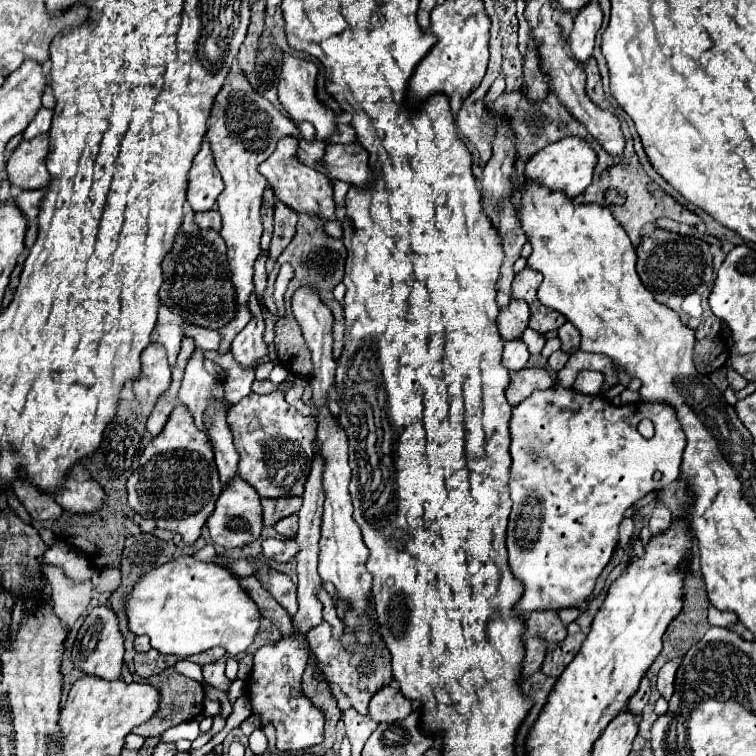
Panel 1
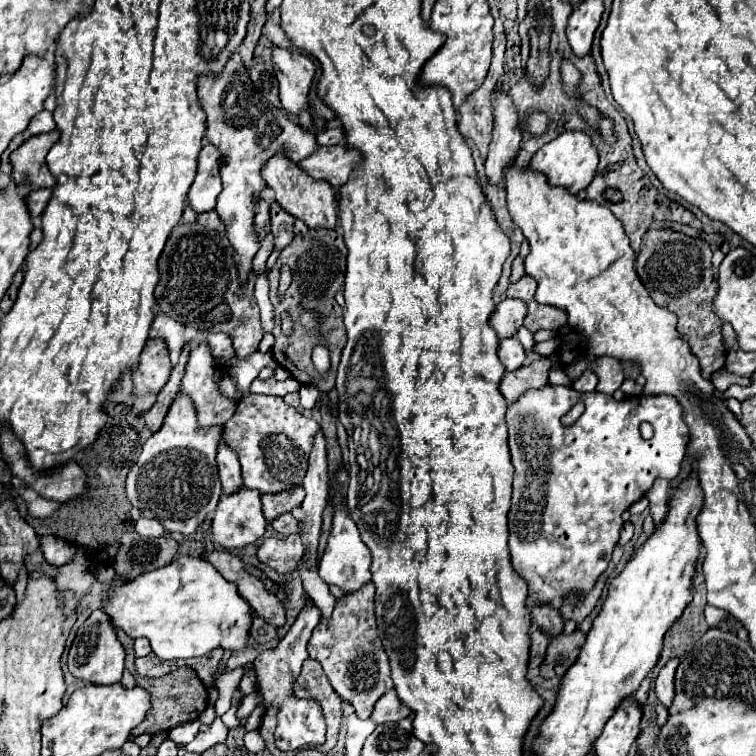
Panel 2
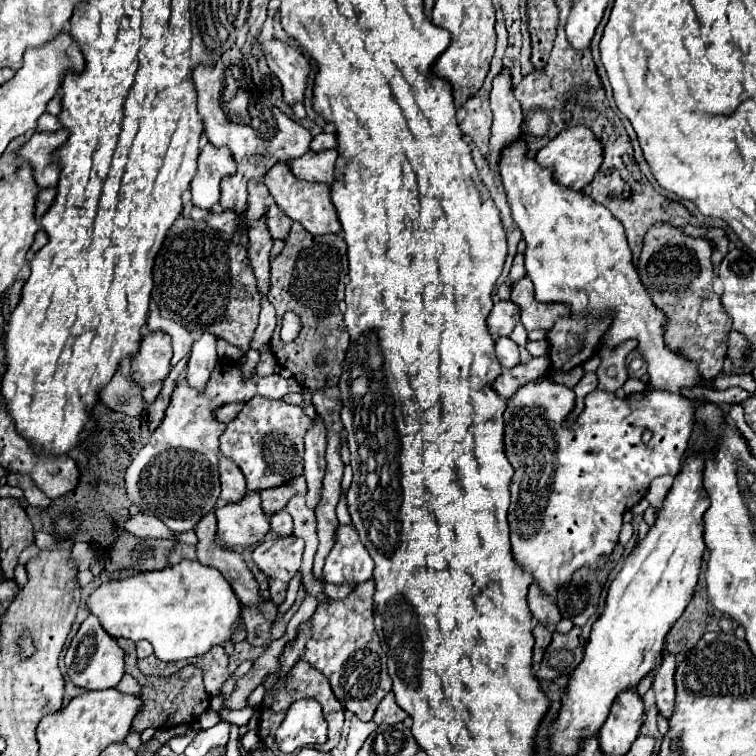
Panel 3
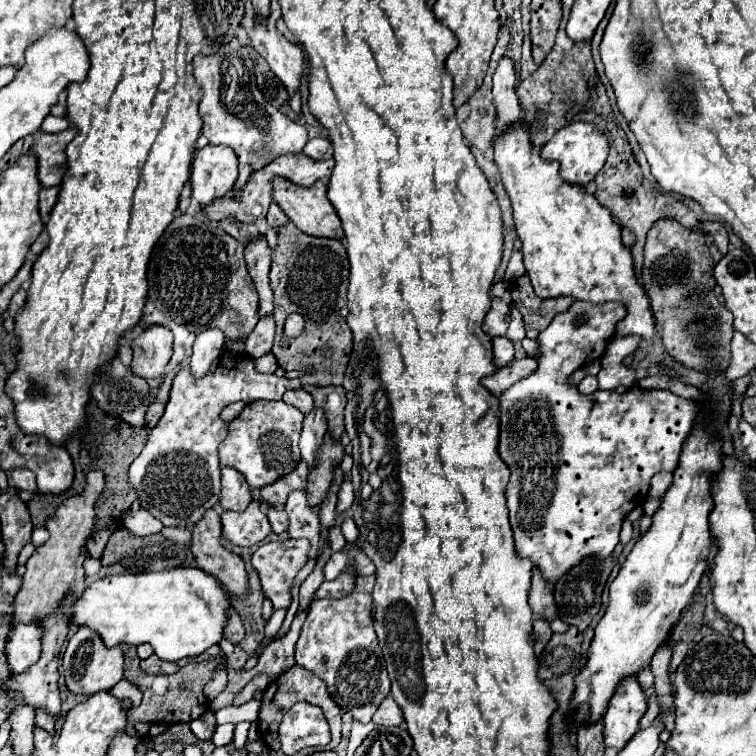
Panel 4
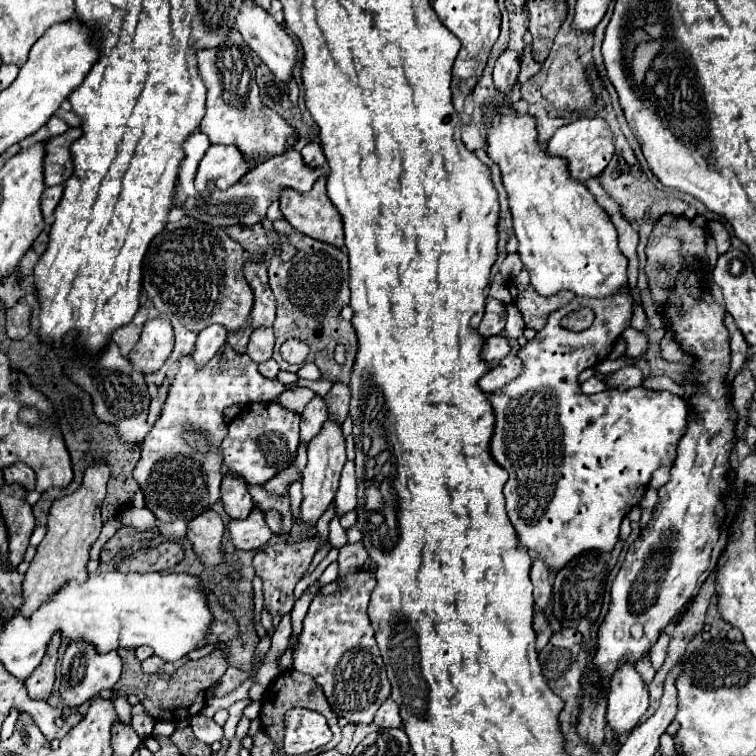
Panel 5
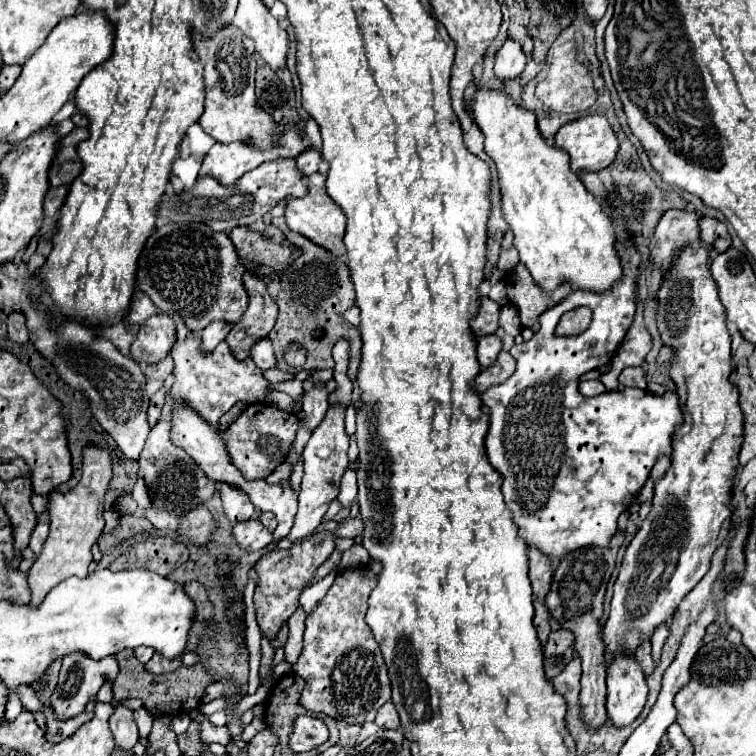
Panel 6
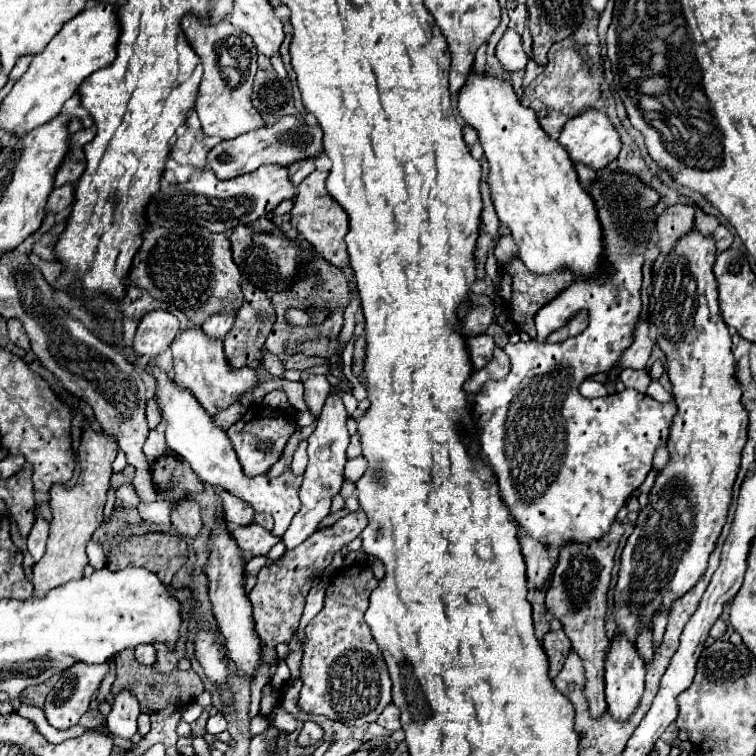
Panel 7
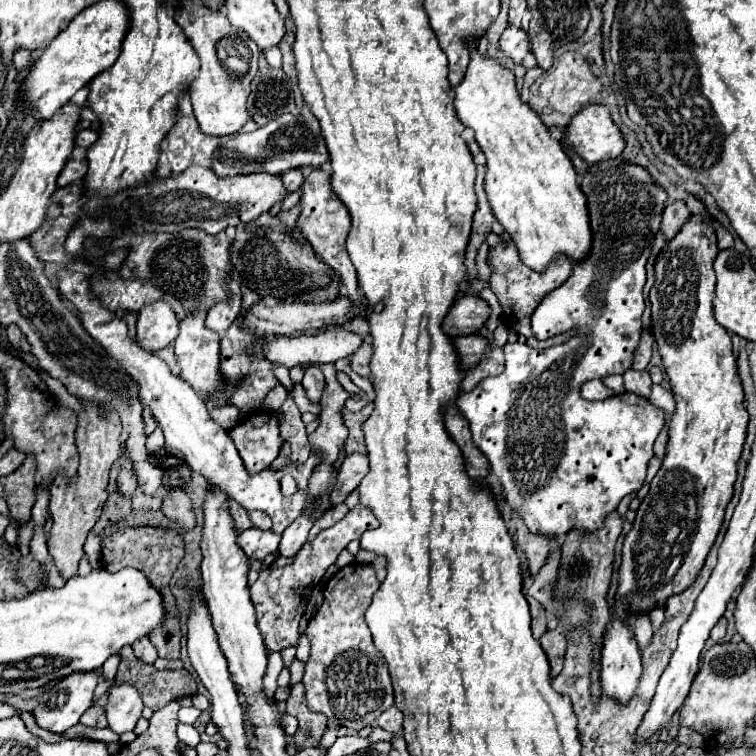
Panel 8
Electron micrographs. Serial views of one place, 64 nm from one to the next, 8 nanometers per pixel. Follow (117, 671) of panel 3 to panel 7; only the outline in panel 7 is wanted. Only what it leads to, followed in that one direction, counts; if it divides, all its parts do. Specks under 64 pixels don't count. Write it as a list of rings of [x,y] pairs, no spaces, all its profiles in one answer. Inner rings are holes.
[[[76,664],[72,666],[72,670],[66,670],[62,678],[54,684],[42,706],[48,724],[58,730],[66,730],[78,724],[80,716],[88,710],[106,672],[108,664]]]

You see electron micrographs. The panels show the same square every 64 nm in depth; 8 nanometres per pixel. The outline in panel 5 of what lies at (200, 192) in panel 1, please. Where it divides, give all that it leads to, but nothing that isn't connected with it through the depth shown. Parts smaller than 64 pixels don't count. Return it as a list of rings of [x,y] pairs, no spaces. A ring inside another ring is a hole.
[[[212,144],[200,160],[196,174],[196,190],[204,192],[208,182],[214,182],[220,190],[226,190],[236,184],[250,168],[252,164],[246,162],[244,154],[234,144]]]

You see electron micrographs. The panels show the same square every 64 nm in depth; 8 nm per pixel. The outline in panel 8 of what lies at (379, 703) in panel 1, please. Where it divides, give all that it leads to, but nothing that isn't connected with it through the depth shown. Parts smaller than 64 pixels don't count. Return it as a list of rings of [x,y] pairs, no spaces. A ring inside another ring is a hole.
[[[390,706],[388,710],[384,710],[384,712],[380,714],[380,718],[376,720],[376,724],[378,724],[380,728],[396,734],[396,732],[402,730],[402,722],[404,722],[402,718],[404,718],[404,714],[402,714],[396,706]]]

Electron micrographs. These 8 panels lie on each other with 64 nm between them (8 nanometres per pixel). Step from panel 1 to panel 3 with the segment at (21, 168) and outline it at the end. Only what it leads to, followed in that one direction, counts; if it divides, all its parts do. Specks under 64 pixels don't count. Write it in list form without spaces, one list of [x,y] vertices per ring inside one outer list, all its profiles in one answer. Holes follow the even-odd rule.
[[[68,130],[58,132],[34,132],[32,138],[20,148],[18,158],[34,168],[34,178],[40,188],[54,188],[58,184],[60,166],[54,160],[54,152],[68,140]]]

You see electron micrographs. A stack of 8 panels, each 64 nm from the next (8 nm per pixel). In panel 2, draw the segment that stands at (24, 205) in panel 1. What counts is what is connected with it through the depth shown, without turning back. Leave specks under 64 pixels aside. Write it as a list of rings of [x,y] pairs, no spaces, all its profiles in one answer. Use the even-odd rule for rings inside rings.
[[[42,188],[42,190],[32,190],[30,192],[30,196],[28,196],[28,210],[30,210],[34,226],[40,226],[40,214],[44,212],[50,196],[52,196],[50,188]]]

